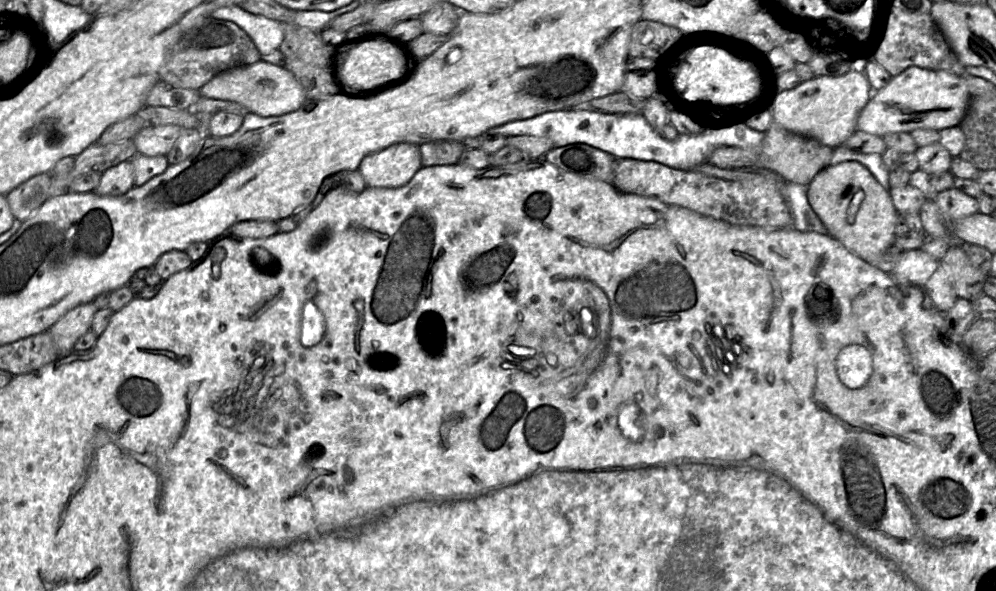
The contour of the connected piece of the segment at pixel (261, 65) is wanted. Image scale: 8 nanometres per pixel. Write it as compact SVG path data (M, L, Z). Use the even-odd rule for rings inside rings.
M261 60L218 73L203 85L199 92L202 97L238 102L249 112L263 117L283 115L298 110L308 101L303 87L292 72Z

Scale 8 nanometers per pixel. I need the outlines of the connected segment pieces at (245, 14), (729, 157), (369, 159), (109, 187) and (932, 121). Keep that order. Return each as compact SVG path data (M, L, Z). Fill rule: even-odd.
M239 5L216 9L211 17L228 20L242 28L253 40L261 55L279 49L284 39L284 25L263 15L253 14Z
M773 122L764 132L764 138L757 150L741 147L721 146L709 156L708 162L724 169L758 167L770 170L787 182L808 186L812 179L831 161L833 148L815 139L794 133Z
M399 142L365 156L358 170L367 187L397 188L407 184L421 167L419 146Z
M126 160L103 171L94 192L101 196L120 196L133 187L134 167L130 160Z
M911 66L891 77L889 83L873 91L857 119L857 129L883 137L894 132L912 132L915 129L941 131L960 125L971 95L963 78L943 70L929 70Z

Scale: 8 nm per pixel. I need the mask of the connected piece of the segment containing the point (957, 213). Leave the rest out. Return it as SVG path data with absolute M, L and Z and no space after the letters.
M954 187L936 193L933 199L942 215L951 222L973 215L979 210L976 198L968 196Z

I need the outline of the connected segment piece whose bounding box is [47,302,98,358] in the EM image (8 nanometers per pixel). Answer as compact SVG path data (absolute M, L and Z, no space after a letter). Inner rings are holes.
M92 302L83 303L66 312L47 329L56 346L58 358L73 352L76 340L90 330L97 310Z

